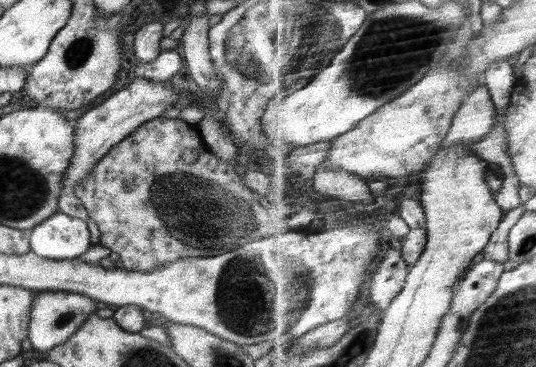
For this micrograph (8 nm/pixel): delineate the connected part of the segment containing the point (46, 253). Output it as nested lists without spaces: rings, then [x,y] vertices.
[[[61,211],[34,226],[30,232],[31,250],[51,260],[80,258],[91,245],[86,222]]]

